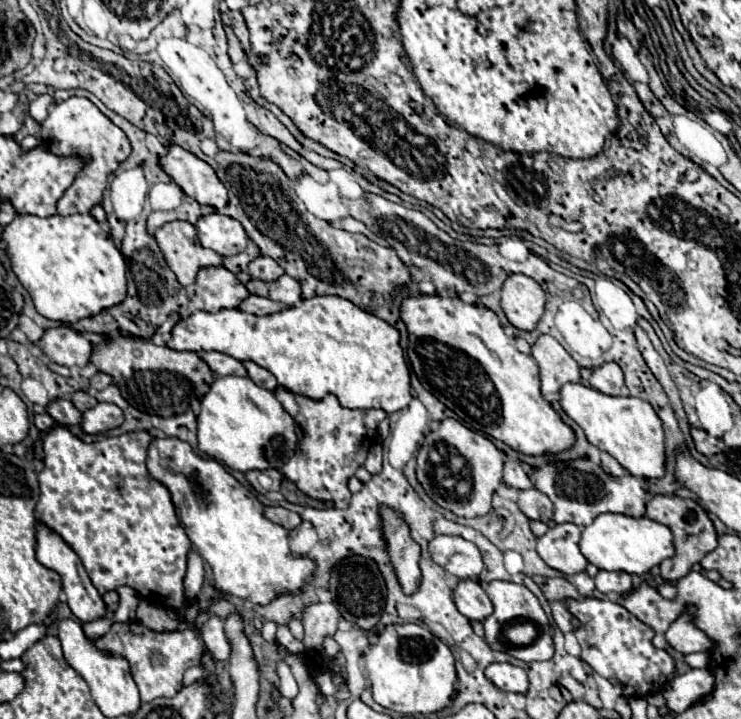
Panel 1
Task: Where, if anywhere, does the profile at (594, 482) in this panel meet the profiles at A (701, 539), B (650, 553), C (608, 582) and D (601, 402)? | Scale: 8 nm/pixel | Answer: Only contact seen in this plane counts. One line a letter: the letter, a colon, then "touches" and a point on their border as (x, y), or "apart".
A: touches (645, 505)
B: touches (614, 512)
C: apart
D: touches (635, 476)

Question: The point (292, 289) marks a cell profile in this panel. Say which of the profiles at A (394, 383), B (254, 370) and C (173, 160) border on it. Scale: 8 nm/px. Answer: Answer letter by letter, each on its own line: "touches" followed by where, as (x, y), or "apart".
A: touches (294, 305)
B: apart
C: apart

